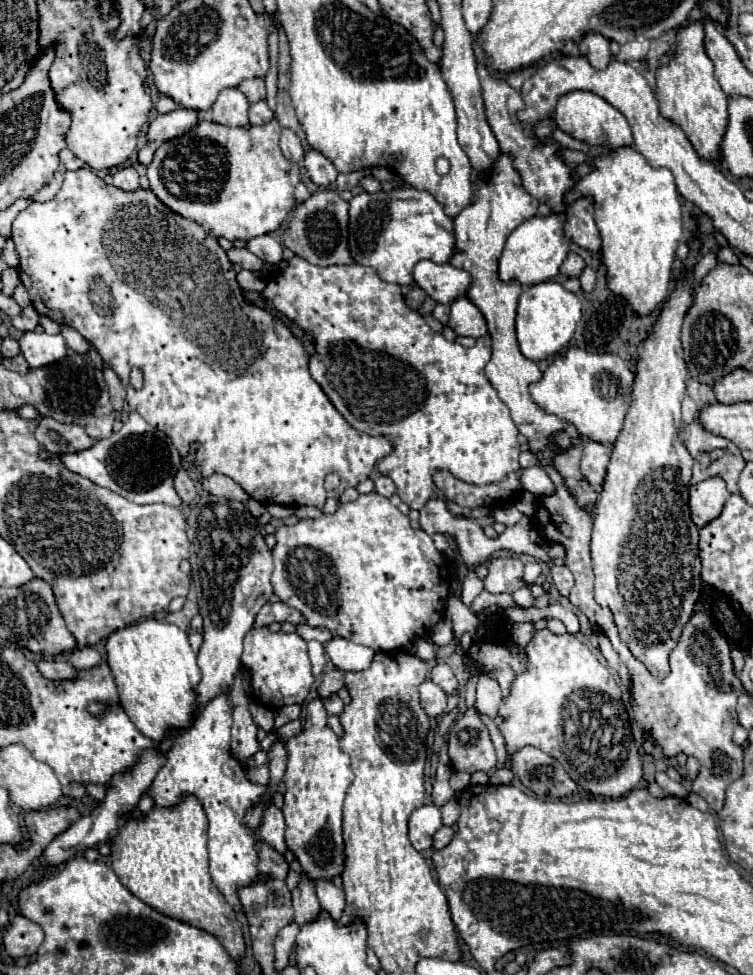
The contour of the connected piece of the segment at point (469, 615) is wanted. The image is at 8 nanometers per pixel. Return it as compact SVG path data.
M452 595L448 599L448 607L446 607L446 617L452 619L452 625L454 625L454 635L456 635L456 641L460 641L460 637L468 631L474 631L476 625L478 625L478 619L476 615L460 601L460 597Z

